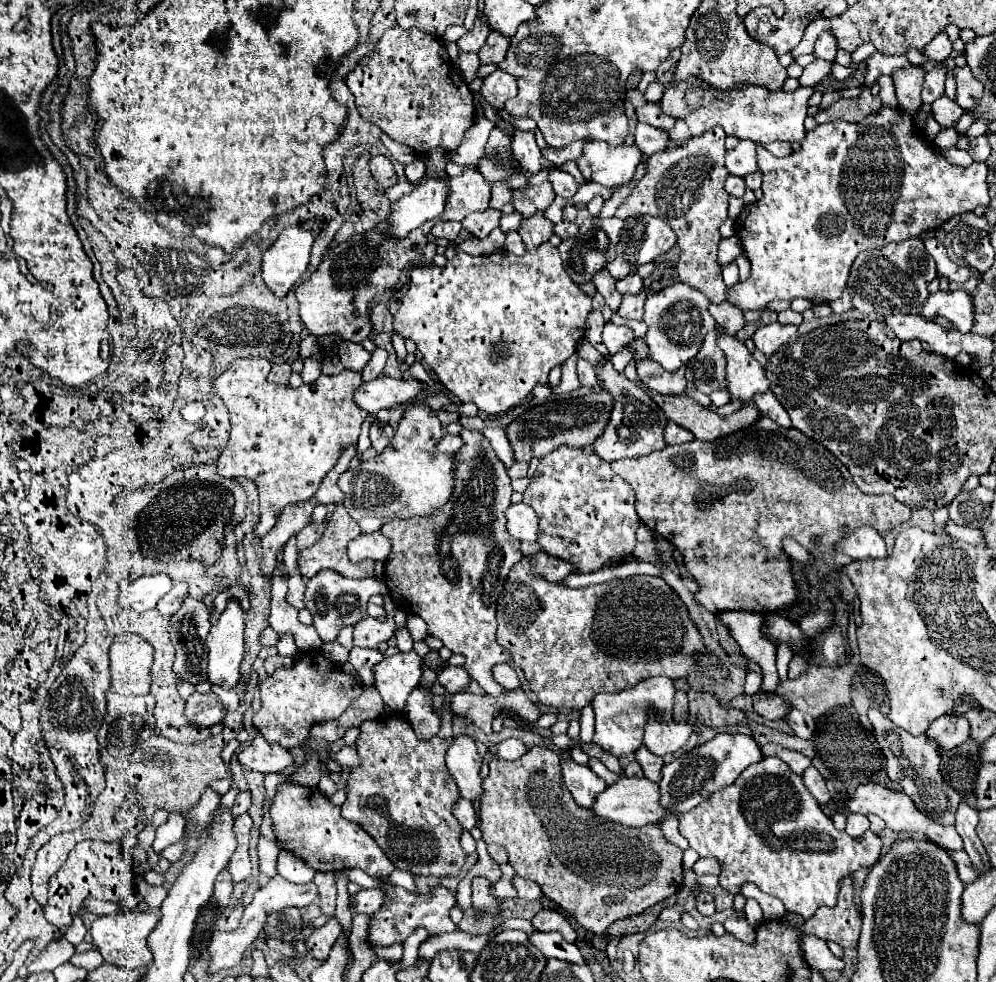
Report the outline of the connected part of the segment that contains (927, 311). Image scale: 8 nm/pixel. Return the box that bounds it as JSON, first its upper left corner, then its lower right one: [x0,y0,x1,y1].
[921,290,973,332]

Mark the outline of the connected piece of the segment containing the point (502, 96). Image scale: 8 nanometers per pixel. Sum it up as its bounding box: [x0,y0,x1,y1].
[481,70,517,110]

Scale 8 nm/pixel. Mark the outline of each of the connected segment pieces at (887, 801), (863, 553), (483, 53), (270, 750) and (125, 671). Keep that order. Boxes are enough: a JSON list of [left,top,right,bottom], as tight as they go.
[[845,782,963,850],[835,526,885,560],[479,32,509,64],[237,734,293,774],[109,634,153,694]]

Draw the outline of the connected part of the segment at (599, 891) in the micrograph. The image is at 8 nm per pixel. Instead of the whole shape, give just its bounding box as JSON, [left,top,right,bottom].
[479,746,683,934]

